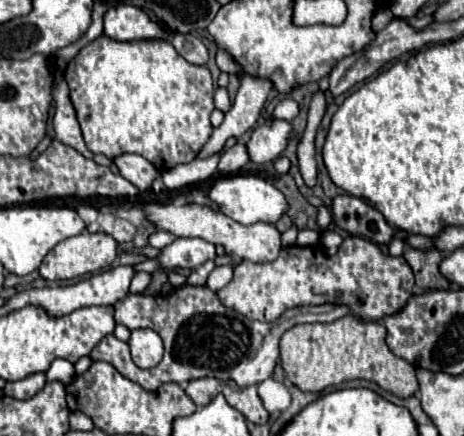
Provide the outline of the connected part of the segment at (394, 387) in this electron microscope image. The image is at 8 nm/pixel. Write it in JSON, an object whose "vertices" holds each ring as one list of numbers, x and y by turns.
{"vertices":[[344,315,332,323,294,325,280,339,280,365,300,391,322,391,350,379,378,383,396,397,412,397,418,391,416,371,406,359,396,357,386,345,386,329,378,321,362,321,356,315]]}

